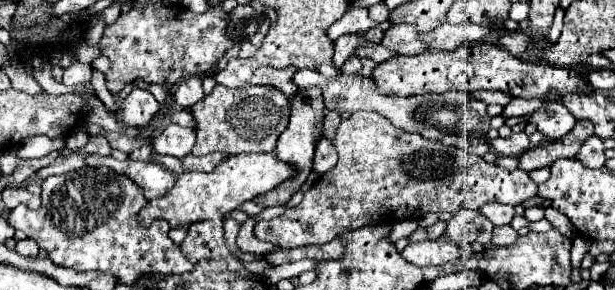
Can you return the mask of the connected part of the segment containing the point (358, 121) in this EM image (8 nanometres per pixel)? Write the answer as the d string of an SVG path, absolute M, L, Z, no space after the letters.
M355 112L349 118L341 120L337 126L333 146L337 148L339 162L333 170L325 172L315 186L311 186L301 204L295 208L287 208L285 214L263 220L255 226L255 236L259 240L273 242L281 248L299 248L299 246L321 246L331 242L333 238L363 228L363 226L375 226L375 224L387 224L391 226L393 222L401 220L421 220L429 212L459 212L463 208L473 208L479 210L487 202L501 202L501 204L511 204L517 206L523 200L531 198L537 194L537 184L529 178L527 172L517 170L517 172L507 172L499 166L487 164L481 156L469 154L467 150L457 148L457 146L445 146L435 140L427 140L419 134L407 134L391 122L383 120L375 112Z

